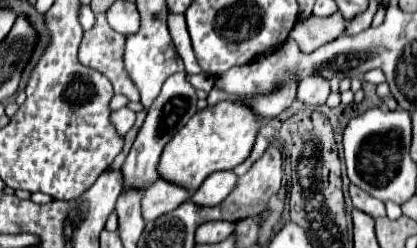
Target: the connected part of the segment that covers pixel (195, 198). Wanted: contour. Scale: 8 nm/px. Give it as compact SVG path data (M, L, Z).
M216 172L202 182L190 200L198 206L216 206L236 188L236 182L238 176L234 172Z

